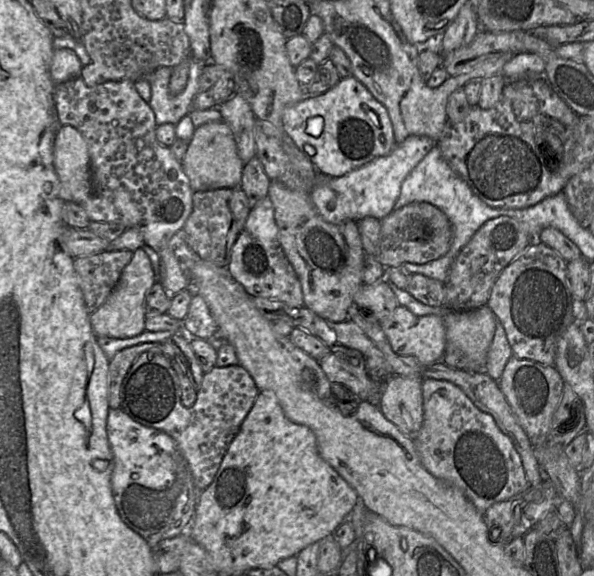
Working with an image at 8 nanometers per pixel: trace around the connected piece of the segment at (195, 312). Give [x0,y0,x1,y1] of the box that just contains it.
[182,294,218,340]

